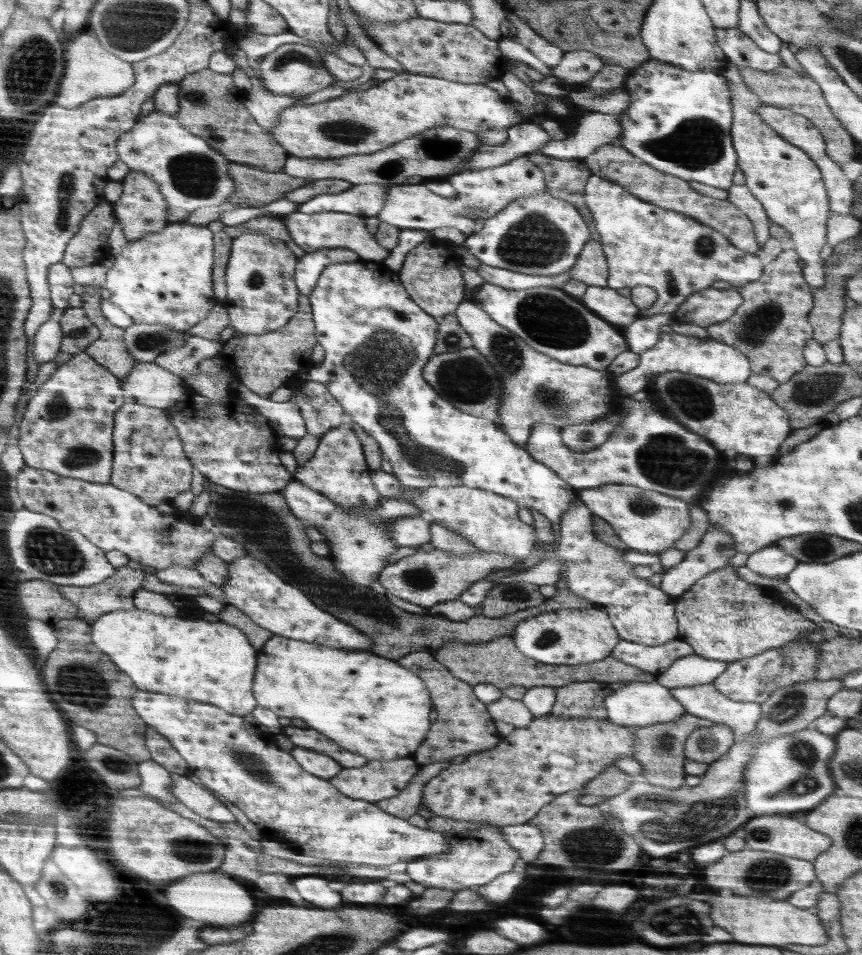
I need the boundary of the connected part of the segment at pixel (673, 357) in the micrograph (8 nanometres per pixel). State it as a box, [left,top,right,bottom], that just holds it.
[613,332,752,396]

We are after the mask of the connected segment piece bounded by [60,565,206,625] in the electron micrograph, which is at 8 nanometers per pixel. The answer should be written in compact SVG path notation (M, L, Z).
M122 565L116 567L116 572L108 580L104 580L103 583L85 586L64 586L60 585L60 592L64 597L67 597L72 604L76 604L76 608L79 609L77 618L84 620L89 625L95 623L96 620L102 618L107 612L114 611L129 611L134 609L134 592L138 590L148 590L148 592L158 592L158 594L178 594L178 595L193 595L193 596L206 596L206 591L202 591L196 588L188 588L178 586L174 584L166 584L155 575L155 571L149 569L134 569L128 567L128 565Z

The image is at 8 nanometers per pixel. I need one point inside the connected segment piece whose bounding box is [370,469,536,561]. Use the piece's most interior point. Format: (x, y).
(489, 521)

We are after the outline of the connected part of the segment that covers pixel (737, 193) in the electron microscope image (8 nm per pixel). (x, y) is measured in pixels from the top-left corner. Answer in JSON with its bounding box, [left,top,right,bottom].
[727,185,771,247]

